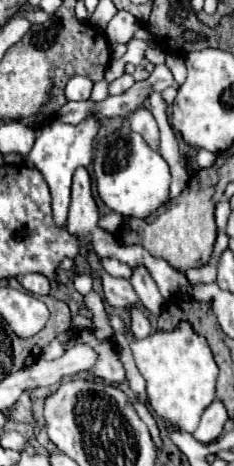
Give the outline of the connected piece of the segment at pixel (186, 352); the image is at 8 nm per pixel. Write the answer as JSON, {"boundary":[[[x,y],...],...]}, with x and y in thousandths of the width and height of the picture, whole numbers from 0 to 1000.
{"boundary":[[[466,672],[457,676],[483,715],[526,715],[594,800],[628,818],[637,873],[662,891],[765,912],[782,925],[825,929],[850,912],[859,886],[919,852],[919,813],[927,813],[927,779],[910,770],[902,745],[868,719],[825,706],[825,693],[765,689],[765,697],[731,710],[662,710],[620,727],[585,727],[517,680]]]}

